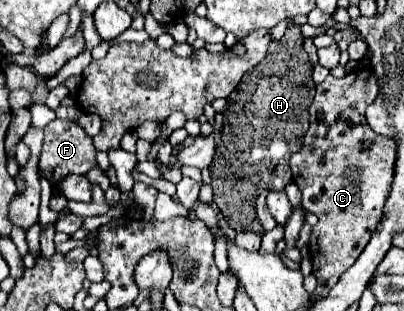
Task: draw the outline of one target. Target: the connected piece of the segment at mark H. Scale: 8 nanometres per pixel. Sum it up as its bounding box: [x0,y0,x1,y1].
[210,26,314,234]

